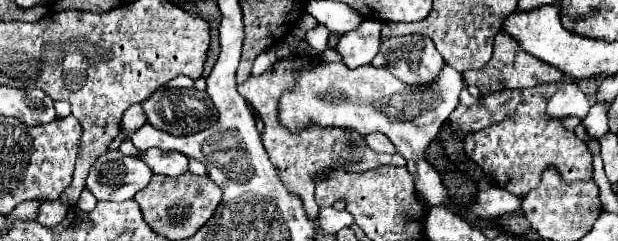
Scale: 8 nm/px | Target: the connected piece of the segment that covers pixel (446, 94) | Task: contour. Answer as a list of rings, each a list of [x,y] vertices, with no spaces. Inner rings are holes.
[[[320,63],[318,67],[304,69],[298,75],[298,83],[292,91],[286,91],[280,99],[280,123],[290,131],[298,131],[310,123],[322,127],[348,127],[360,133],[380,131],[390,137],[404,155],[406,169],[416,179],[416,189],[428,199],[430,205],[442,205],[448,199],[448,191],[440,181],[436,169],[426,161],[430,143],[436,139],[442,123],[458,105],[462,91],[462,75],[444,67],[440,79],[432,87],[408,87],[396,81],[388,69],[364,65],[350,69],[344,63]]]

